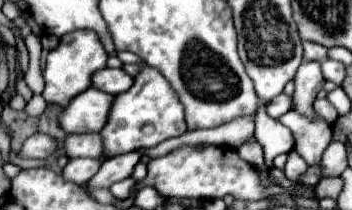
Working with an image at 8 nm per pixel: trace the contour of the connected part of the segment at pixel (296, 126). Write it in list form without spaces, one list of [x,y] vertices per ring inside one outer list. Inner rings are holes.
[[[288,111],[282,117],[278,117],[278,121],[282,125],[286,125],[294,139],[300,141],[294,145],[294,149],[300,149],[300,157],[308,163],[308,165],[320,165],[322,153],[328,147],[328,143],[332,141],[332,127],[324,121],[324,119],[316,119],[310,121],[306,117],[302,117],[296,111]]]

